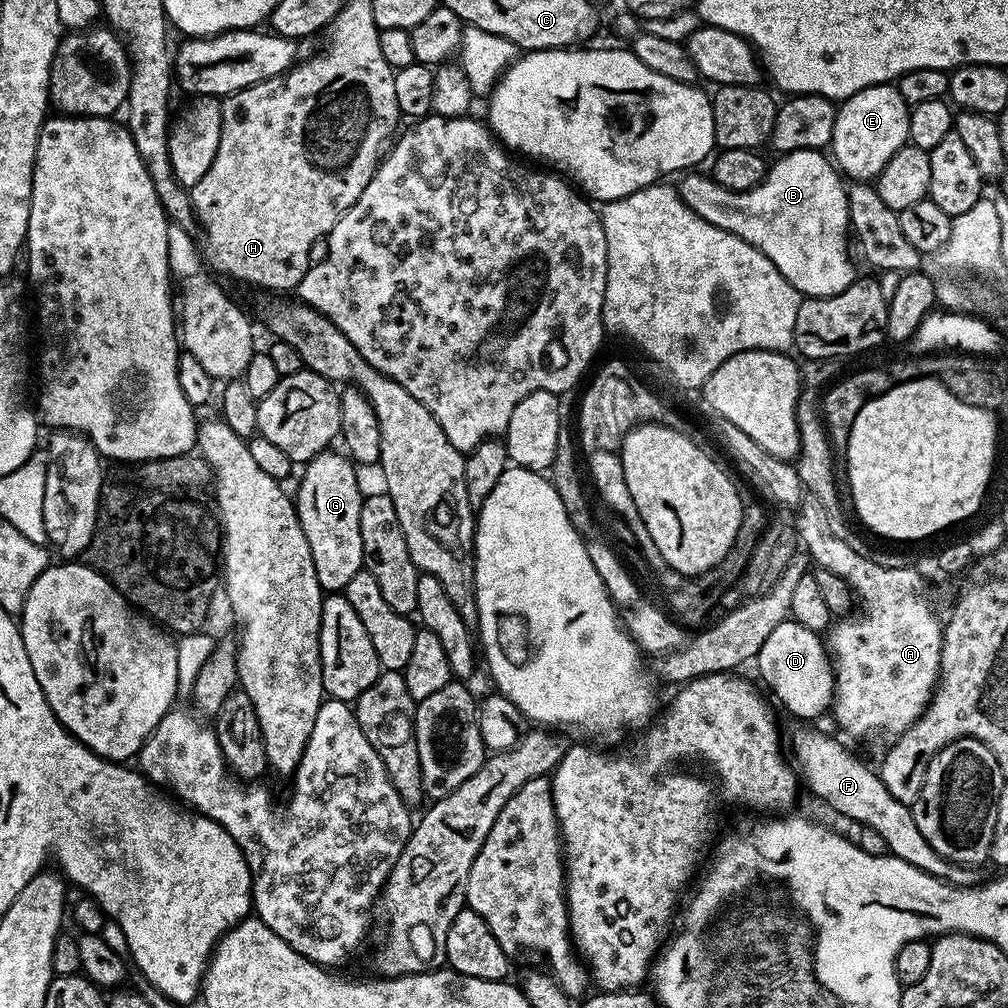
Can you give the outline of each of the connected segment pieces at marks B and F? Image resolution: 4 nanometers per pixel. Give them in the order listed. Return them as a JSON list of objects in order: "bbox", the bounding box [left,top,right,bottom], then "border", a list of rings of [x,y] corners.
[{"bbox":[678,150,858,297],"border":[[[794,150],[785,152],[771,161],[764,181],[745,192],[731,192],[712,179],[711,175],[699,176],[699,171],[692,170],[679,177],[678,191],[682,202],[694,210],[706,222],[742,238],[742,242],[750,242],[774,266],[778,266],[778,274],[794,286],[801,297],[833,296],[842,294],[846,286],[850,286],[858,278],[858,272],[848,257],[848,240],[850,244],[850,225],[848,222],[848,189],[846,180],[837,166],[823,151]]]},{"bbox":[791,726,977,888],"border":[[[816,726],[800,727],[804,728],[796,728],[792,732],[791,755],[803,787],[805,784],[838,815],[845,816],[848,820],[857,820],[857,825],[875,830],[886,841],[888,852],[902,858],[902,862],[910,862],[910,866],[918,866],[918,870],[931,876],[939,876],[941,880],[962,888],[971,888],[977,883],[976,876],[972,873],[975,871],[971,867],[944,860],[934,850],[934,846],[930,846],[930,842],[922,838],[922,830],[918,830],[918,822],[914,822],[911,807],[898,802],[898,798],[894,798],[894,794],[890,794],[890,790],[882,786],[882,778],[875,767],[867,768],[850,749],[843,748],[834,737],[812,728]]]}]

